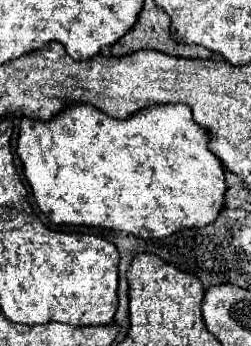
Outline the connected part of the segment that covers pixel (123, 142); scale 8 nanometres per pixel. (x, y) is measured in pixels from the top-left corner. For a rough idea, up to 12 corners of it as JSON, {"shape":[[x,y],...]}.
{"shape":[[184,103],[22,119],[56,225],[216,221],[224,167]]}

